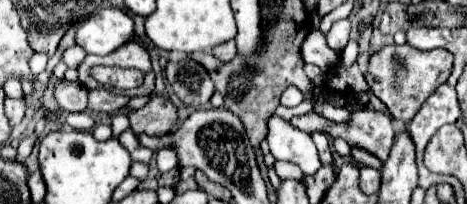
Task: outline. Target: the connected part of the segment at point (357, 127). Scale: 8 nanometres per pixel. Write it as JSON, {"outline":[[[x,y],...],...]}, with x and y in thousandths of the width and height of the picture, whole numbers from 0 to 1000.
{"outline":[[[792,520],[754,529],[745,598],[728,598],[728,608],[724,608],[724,598],[707,598],[707,588],[698,588],[698,578],[685,578],[685,569],[672,559],[672,549],[660,549],[660,559],[651,559],[651,569],[625,578],[621,608],[634,618],[634,627],[642,627],[642,637],[651,637],[651,647],[660,647],[660,657],[668,657],[668,647],[677,647],[677,637],[702,647],[711,676],[732,676],[749,725],[775,725],[775,735],[801,755],[814,794],[822,794],[822,784],[831,775],[831,745],[835,745],[839,686],[844,686],[839,578],[835,578],[831,559],[822,559],[822,549],[809,549],[809,539],[792,529]]]}

